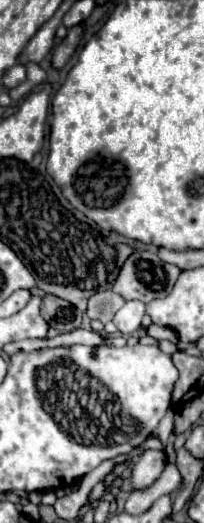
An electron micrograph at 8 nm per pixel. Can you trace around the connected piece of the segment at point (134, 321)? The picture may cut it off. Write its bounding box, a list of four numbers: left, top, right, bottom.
[114,301,144,335]

